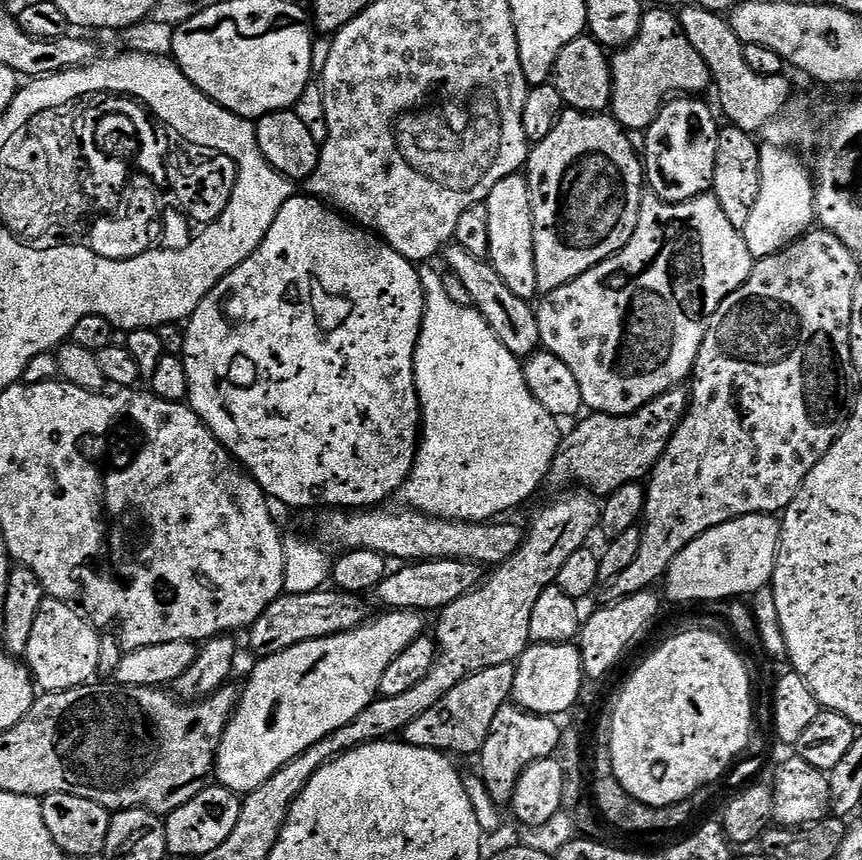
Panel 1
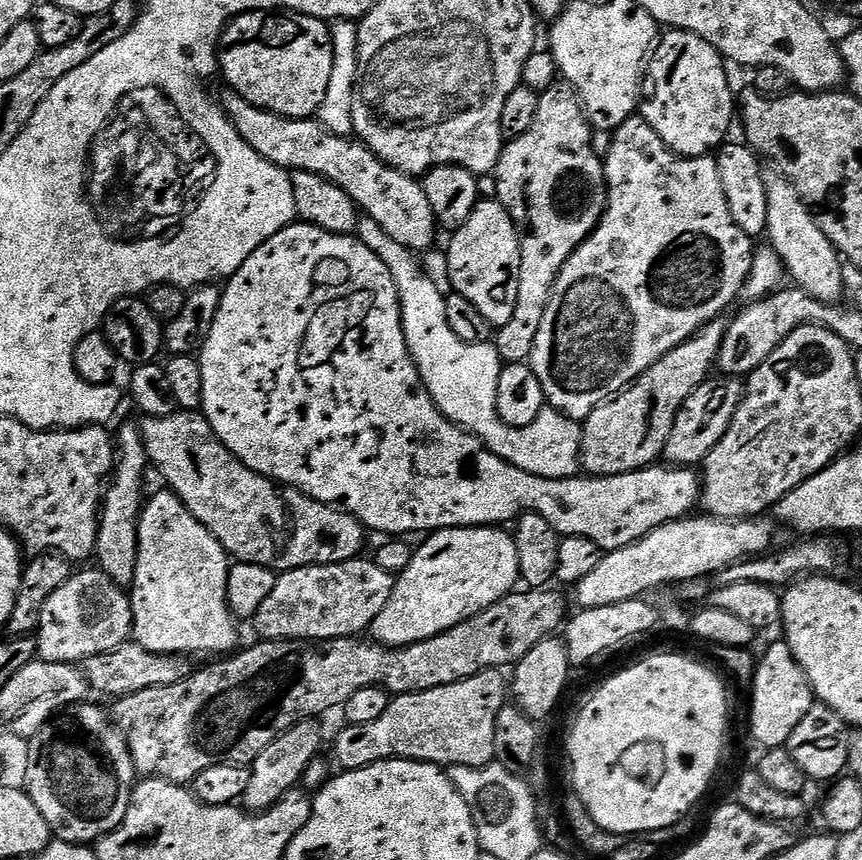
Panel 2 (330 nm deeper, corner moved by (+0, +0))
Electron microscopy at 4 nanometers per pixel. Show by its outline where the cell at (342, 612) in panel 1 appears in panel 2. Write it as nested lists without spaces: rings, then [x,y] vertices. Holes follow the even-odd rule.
[[[129,642],[121,648],[110,650],[106,654],[94,654],[94,658],[83,661],[82,671],[88,679],[89,687],[93,693],[101,692],[104,696],[119,698],[138,694],[142,690],[174,686],[191,676],[194,671],[193,661],[187,656],[167,656],[154,654],[146,650],[146,646]]]

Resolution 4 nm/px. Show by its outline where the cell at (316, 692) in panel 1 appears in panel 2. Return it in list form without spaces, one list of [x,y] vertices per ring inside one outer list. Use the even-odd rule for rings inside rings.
[[[503,527],[487,528],[444,528],[433,532],[421,548],[417,547],[412,554],[410,566],[395,577],[392,593],[378,618],[374,618],[370,636],[375,643],[385,648],[405,648],[414,642],[422,642],[458,626],[463,620],[476,616],[482,610],[494,606],[509,592],[517,587],[520,580],[518,570],[518,550],[515,539],[508,536]]]

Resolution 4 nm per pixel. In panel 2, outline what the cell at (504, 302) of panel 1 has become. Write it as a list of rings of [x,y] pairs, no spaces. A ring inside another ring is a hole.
[[[225,87],[223,91],[218,96],[220,107],[230,118],[234,130],[238,130],[238,134],[242,134],[245,142],[262,154],[266,162],[292,172],[313,172],[326,178],[341,188],[363,215],[374,218],[398,246],[423,254],[435,245],[432,243],[436,240],[438,225],[419,179],[384,163],[363,142],[328,132],[319,119],[287,120],[285,116],[256,108],[232,88]]]

